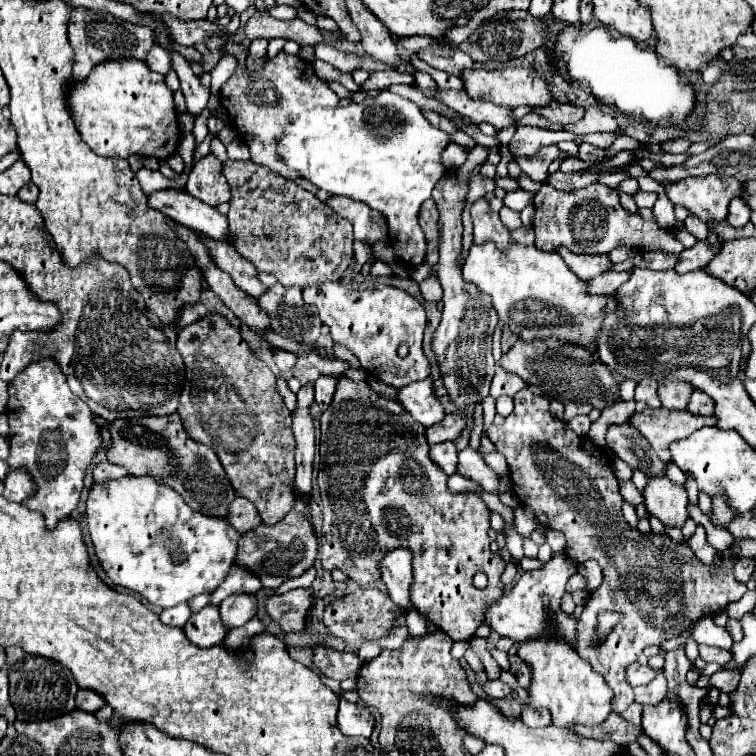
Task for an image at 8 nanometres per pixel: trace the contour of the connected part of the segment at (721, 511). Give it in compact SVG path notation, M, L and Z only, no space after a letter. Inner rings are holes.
M714 497L712 499L712 523L716 523L716 525L720 525L720 527L724 527L726 523L730 523L738 513L736 511L732 511L726 503L724 503L726 499L722 499L722 497Z

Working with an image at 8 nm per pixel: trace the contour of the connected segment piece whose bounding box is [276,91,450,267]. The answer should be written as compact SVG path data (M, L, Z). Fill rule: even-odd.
M384 91L362 103L334 109L316 107L302 113L276 137L276 153L286 167L298 171L318 189L378 209L388 221L388 237L396 255L406 265L416 267L426 257L418 211L444 175L440 153L448 143L448 133L432 127L416 103Z

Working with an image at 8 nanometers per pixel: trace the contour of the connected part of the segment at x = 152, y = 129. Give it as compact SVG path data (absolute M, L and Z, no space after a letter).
M108 59L104 63L98 63L90 71L88 79L72 81L68 85L66 103L70 107L72 119L76 121L76 129L80 129L80 137L96 155L126 159L130 155L140 153L142 157L168 159L170 155L176 153L176 147L180 141L180 127L178 127L178 119L176 119L176 109L174 109L174 95L166 87L164 75L150 71L146 61Z

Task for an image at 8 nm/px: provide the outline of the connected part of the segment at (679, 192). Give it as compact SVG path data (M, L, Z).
M730 175L692 177L676 183L668 183L668 179L664 179L660 185L674 205L686 207L702 221L724 221L728 203L742 193L742 183Z

